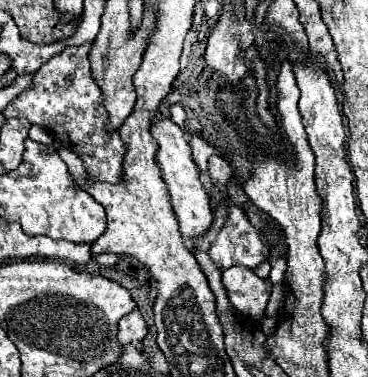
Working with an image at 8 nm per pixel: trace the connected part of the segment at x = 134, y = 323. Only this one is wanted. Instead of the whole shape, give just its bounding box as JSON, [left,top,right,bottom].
[118,310,146,344]

